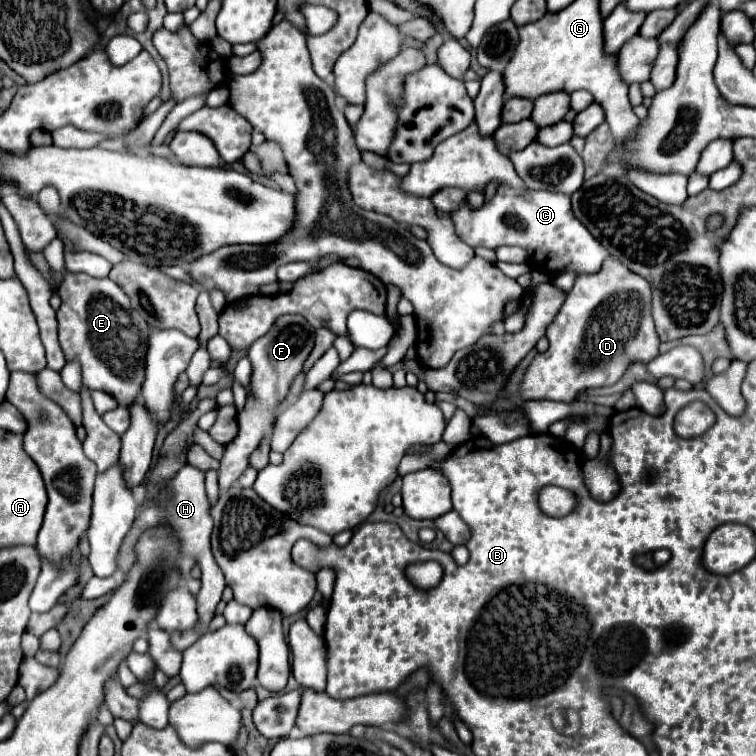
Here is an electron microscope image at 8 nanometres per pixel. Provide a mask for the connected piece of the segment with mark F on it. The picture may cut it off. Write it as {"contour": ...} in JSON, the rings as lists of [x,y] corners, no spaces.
{"contour":[[[286,314],[286,316],[278,318],[278,322],[274,322],[270,332],[266,336],[258,338],[250,346],[248,358],[252,362],[252,384],[250,384],[252,396],[248,398],[246,408],[238,414],[238,428],[240,428],[238,436],[234,438],[234,442],[230,442],[226,446],[226,452],[220,460],[218,480],[220,480],[222,490],[230,488],[238,480],[238,476],[246,470],[250,454],[260,444],[264,434],[272,428],[272,424],[278,416],[278,406],[288,396],[288,388],[290,388],[294,376],[300,374],[302,364],[308,358],[312,346],[314,346],[314,334],[310,332],[310,324],[306,322],[306,318],[302,318],[298,314]]]}

